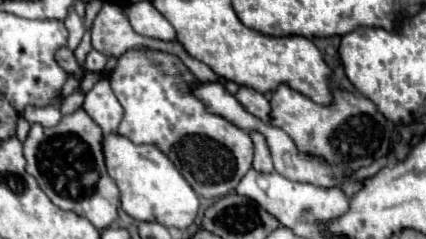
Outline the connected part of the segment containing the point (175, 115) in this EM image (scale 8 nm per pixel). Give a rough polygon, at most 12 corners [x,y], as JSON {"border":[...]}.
{"border":[[130,48],[118,134],[158,146],[198,196],[252,168],[248,132],[194,96],[176,54]]}

